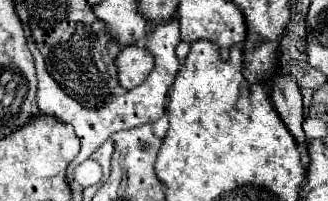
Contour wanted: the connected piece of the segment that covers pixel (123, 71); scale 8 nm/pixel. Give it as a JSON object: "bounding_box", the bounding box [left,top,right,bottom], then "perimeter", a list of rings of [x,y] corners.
{"bounding_box":[116,44,154,90],"perimeter":[[[130,44],[122,48],[120,54],[116,56],[116,68],[118,68],[120,84],[126,90],[130,90],[148,78],[148,74],[154,68],[154,56],[146,48]]]}

